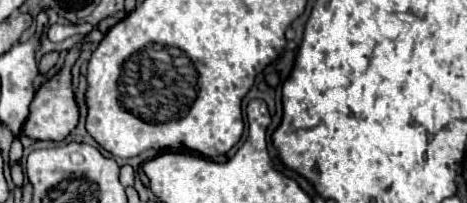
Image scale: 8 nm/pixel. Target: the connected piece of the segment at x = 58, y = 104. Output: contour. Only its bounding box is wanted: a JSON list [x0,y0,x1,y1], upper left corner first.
[22,67,78,141]

